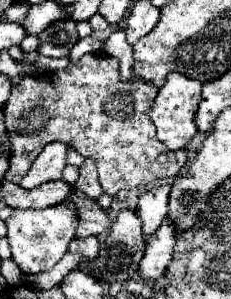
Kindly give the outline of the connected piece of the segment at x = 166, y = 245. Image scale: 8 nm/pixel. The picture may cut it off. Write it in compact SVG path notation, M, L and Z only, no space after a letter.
M165 217L161 227L157 229L155 235L149 237L147 247L145 247L145 257L141 259L141 277L147 281L155 281L163 275L165 267L169 265L173 257L173 247L175 247L175 235L177 227L173 219Z

